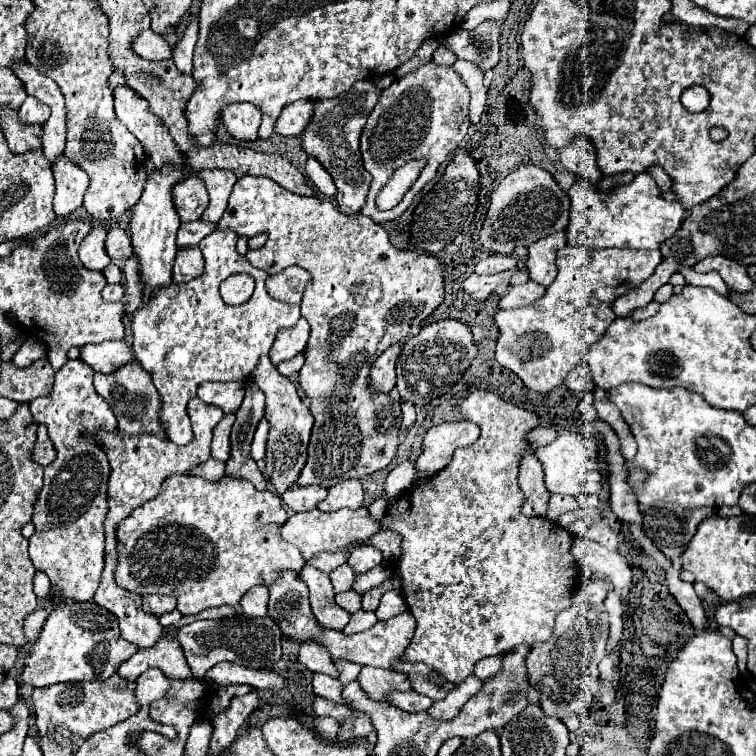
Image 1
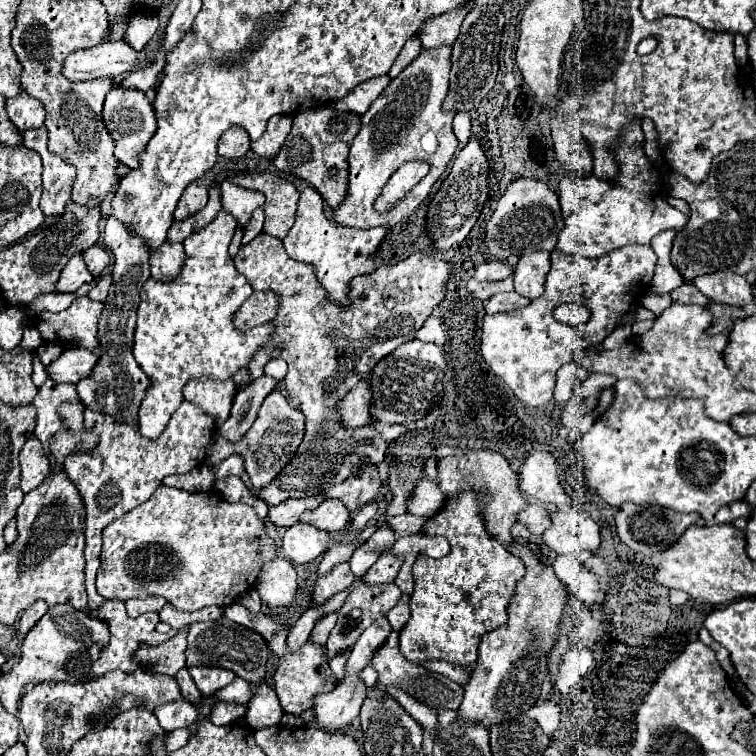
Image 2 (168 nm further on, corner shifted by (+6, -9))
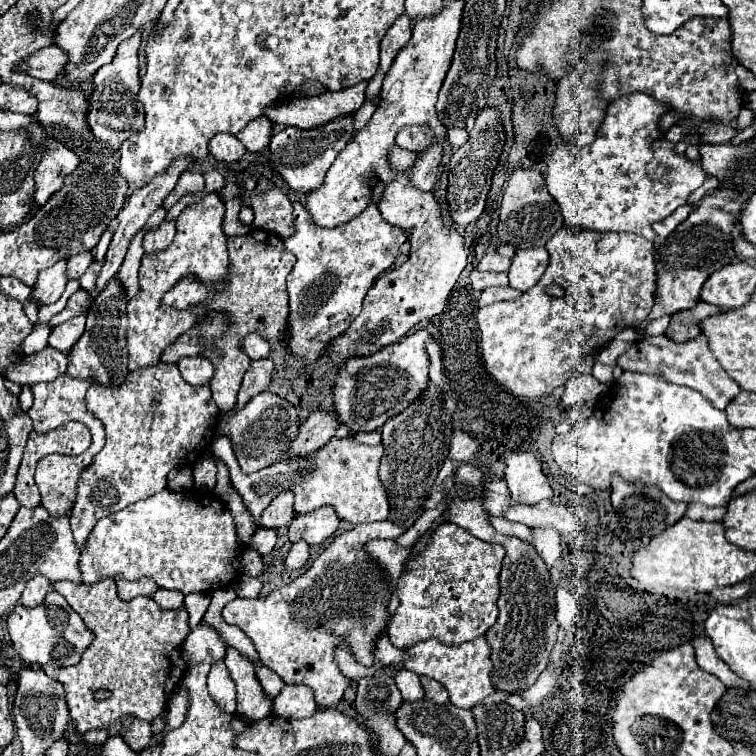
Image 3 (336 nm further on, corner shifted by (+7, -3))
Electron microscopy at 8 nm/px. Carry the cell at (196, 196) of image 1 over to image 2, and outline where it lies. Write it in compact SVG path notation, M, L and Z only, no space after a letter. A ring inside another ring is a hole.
M196 182L190 184L174 210L174 220L186 220L186 216L194 216L194 212L204 208L206 202L208 202L208 188Z

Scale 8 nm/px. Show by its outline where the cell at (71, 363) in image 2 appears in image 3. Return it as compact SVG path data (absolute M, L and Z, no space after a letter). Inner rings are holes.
M45 348L37 354L25 356L21 362L17 362L17 366L5 368L5 374L1 376L21 386L33 386L37 382L51 382L57 376L65 374L65 370L67 370L67 356L53 348Z

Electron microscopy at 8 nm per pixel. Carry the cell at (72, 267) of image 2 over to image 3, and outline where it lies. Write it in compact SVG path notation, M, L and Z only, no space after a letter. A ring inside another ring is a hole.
M67 260L63 262L57 262L53 264L51 268L45 268L41 270L35 286L33 286L33 292L31 296L27 298L29 302L39 302L39 304L53 304L59 300L59 296L63 294L65 290L65 284L67 284L67 276L65 276L65 266L67 266Z

